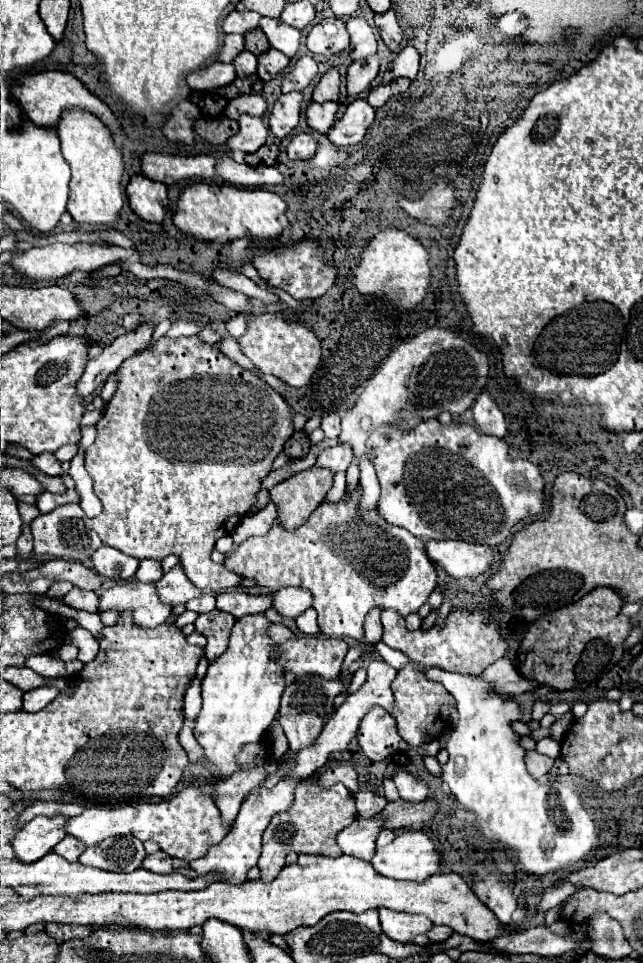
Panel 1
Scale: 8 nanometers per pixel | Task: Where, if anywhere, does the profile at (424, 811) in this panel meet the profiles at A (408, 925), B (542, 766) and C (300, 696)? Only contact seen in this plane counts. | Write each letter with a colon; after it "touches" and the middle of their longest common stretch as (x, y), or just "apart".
A: apart
B: apart
C: apart

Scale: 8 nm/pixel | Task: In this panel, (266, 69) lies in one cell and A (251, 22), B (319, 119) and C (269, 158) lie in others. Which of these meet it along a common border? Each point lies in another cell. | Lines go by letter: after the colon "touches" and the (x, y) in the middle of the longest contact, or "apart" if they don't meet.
A: apart
B: apart
C: apart

